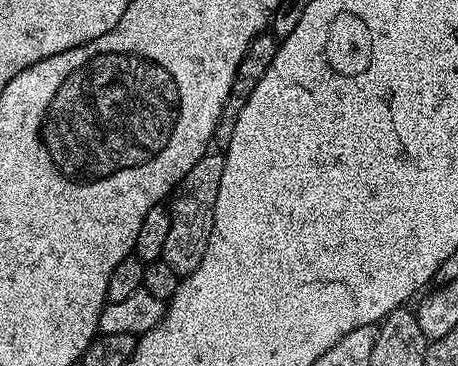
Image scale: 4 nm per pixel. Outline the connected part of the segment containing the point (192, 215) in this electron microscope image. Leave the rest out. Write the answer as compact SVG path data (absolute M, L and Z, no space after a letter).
M208 153L189 169L187 176L175 188L173 195L175 203L170 204L171 224L169 237L163 250L164 261L179 276L193 273L197 265L201 265L201 257L205 257L205 249L209 245L209 237L215 220L215 198L217 189L221 189L221 173L225 173L225 158L222 154Z

